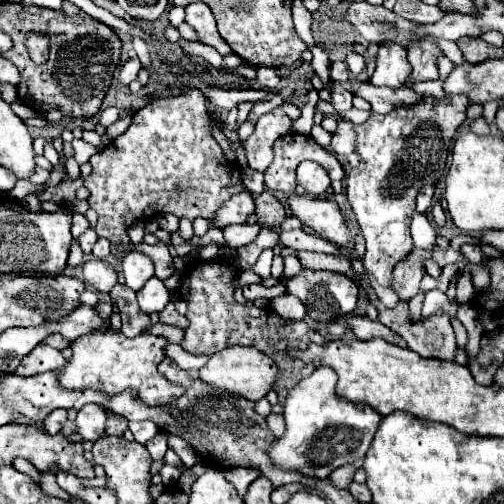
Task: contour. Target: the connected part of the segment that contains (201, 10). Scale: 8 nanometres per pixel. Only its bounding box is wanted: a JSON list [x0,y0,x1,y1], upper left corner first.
[186,3,232,55]

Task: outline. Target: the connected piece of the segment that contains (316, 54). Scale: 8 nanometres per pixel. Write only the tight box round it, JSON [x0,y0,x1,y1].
[311,46,330,87]

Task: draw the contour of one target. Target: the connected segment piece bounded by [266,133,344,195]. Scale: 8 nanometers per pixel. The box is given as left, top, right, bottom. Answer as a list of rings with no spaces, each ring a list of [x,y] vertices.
[[[288,133],[274,143],[274,161],[266,169],[266,187],[270,191],[280,191],[284,195],[296,193],[296,167],[302,161],[314,161],[322,165],[330,181],[342,181],[344,169],[336,155],[322,149],[312,137]]]

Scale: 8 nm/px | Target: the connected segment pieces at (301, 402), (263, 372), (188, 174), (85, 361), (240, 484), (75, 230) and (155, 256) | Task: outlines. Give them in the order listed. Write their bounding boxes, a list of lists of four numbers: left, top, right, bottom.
[[268,367,380,479],[200,347,276,401],[84,89,246,255],[58,329,184,406],[226,467,260,497],[71,212,90,238],[134,241,174,279]]

